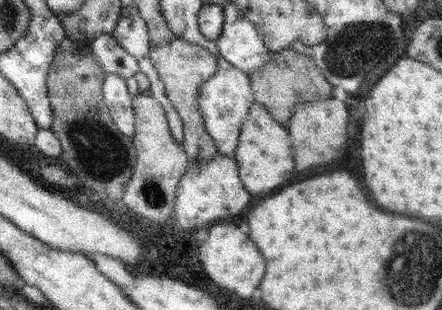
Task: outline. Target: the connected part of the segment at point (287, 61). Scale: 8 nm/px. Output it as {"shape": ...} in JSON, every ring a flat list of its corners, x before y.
{"shape":[[289,47,279,52,270,52,270,57,264,61,264,65,248,74,248,78,255,101,265,106,272,118,285,128,288,125,286,121,291,116,291,107,296,103,332,98,332,85,316,68,312,58,296,53]]}

